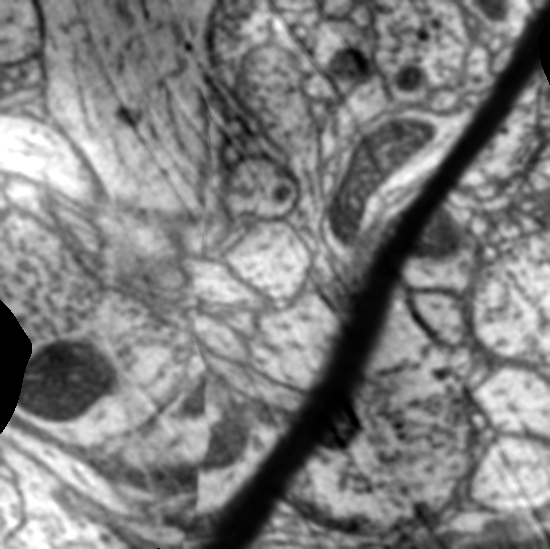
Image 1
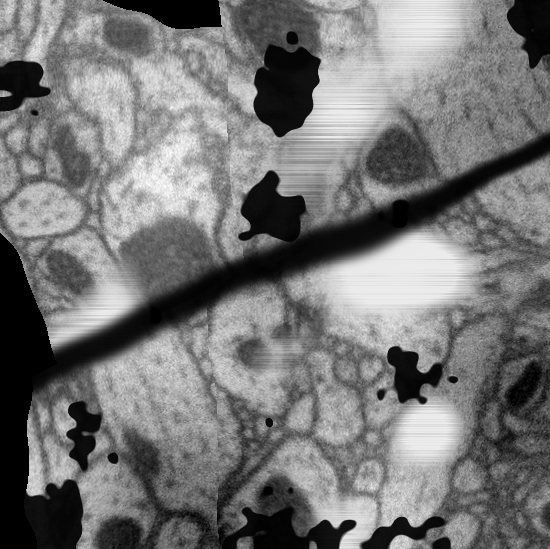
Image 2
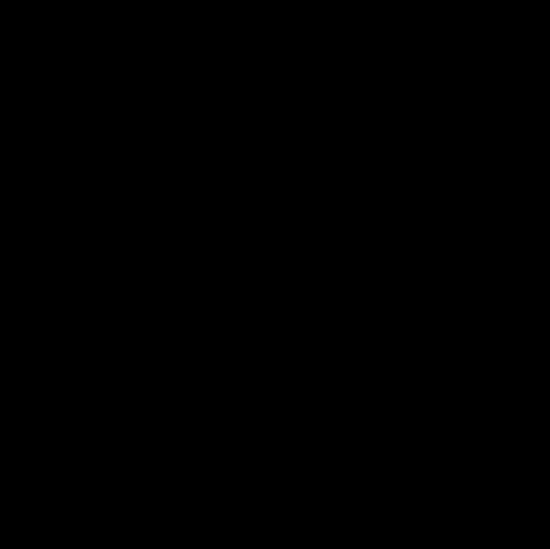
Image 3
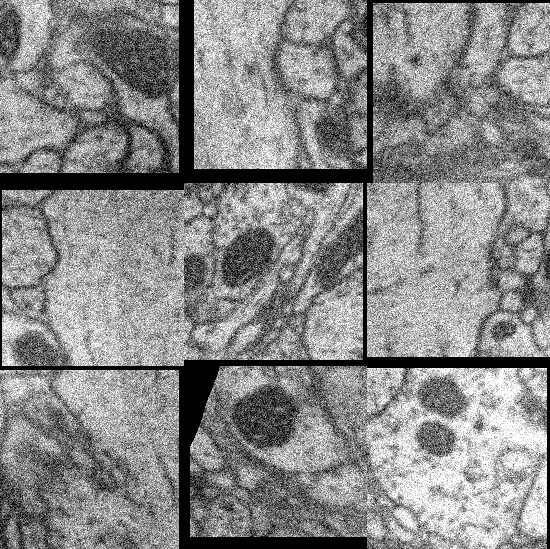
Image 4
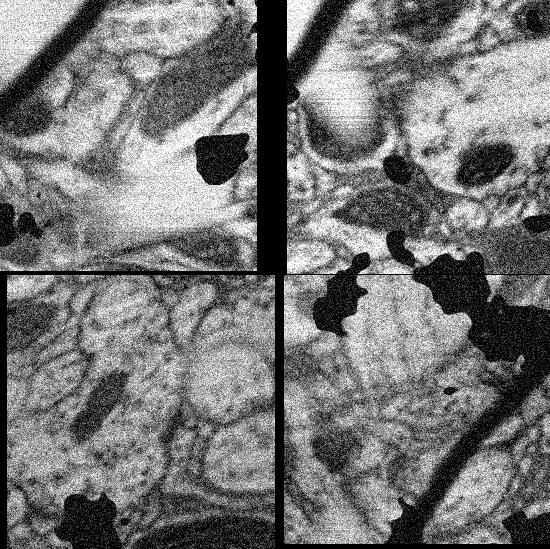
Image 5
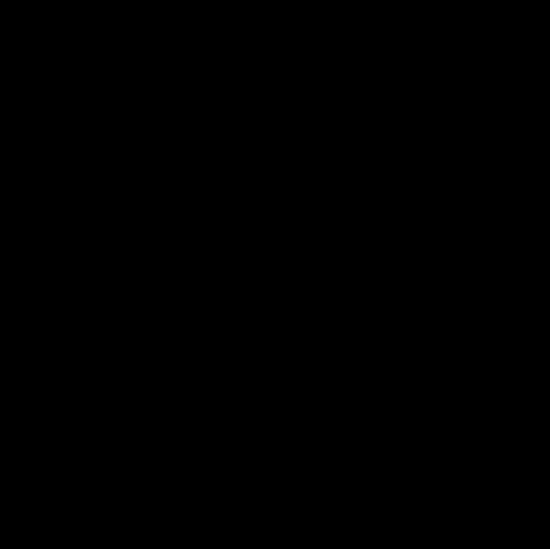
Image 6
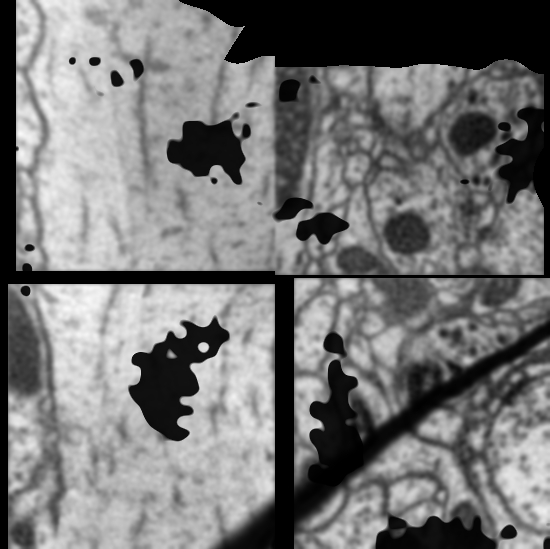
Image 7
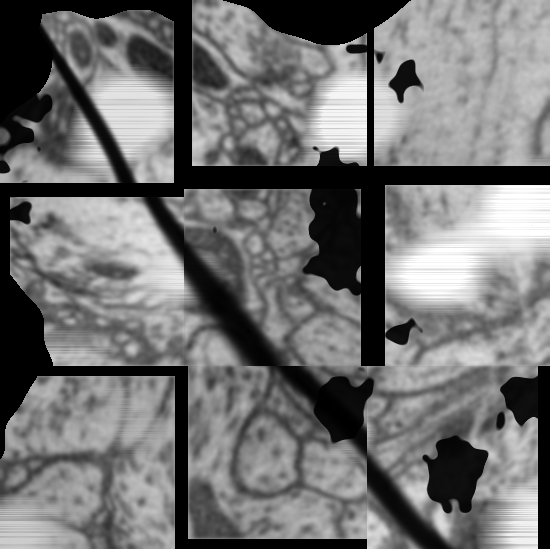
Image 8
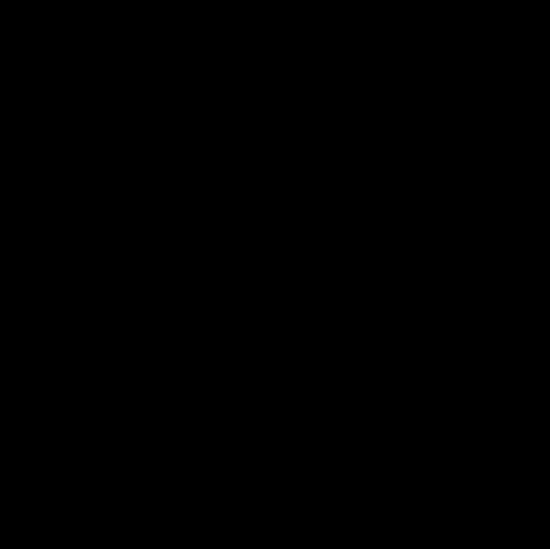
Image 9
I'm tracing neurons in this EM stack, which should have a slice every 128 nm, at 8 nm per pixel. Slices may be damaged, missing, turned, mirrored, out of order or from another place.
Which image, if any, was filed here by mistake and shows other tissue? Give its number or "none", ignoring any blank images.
2

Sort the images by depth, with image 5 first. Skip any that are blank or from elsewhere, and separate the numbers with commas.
5, 8, 1, 4, 7

